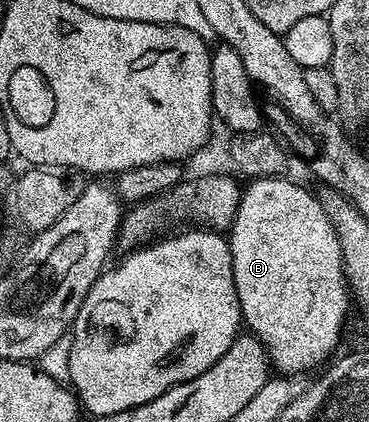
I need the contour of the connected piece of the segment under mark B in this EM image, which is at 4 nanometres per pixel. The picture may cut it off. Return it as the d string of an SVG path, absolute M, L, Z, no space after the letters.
M290 177L255 179L247 182L242 191L242 200L238 203L238 212L234 222L228 228L228 242L232 253L232 269L243 324L248 328L249 334L255 335L262 343L271 368L286 377L298 375L301 371L310 371L313 367L321 368L335 354L333 351L337 349L338 338L342 335L342 322L346 319L346 299L348 303L348 284L346 272L342 270L342 254L340 253L340 241L336 237L336 229L332 229L332 221L328 221L328 213L324 213L317 194L313 190L309 191L308 188L301 187L298 183L293 183Z

